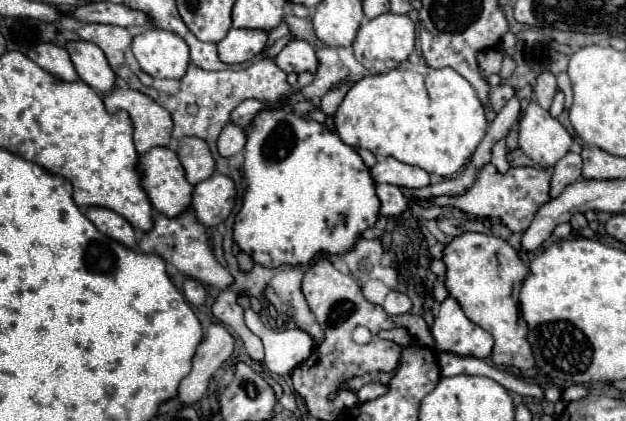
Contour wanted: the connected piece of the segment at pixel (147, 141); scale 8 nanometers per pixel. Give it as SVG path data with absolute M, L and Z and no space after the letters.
M115 88L103 102L109 112L127 110L131 114L135 148L139 154L145 154L155 146L169 146L173 132L171 114L147 94L131 88Z

